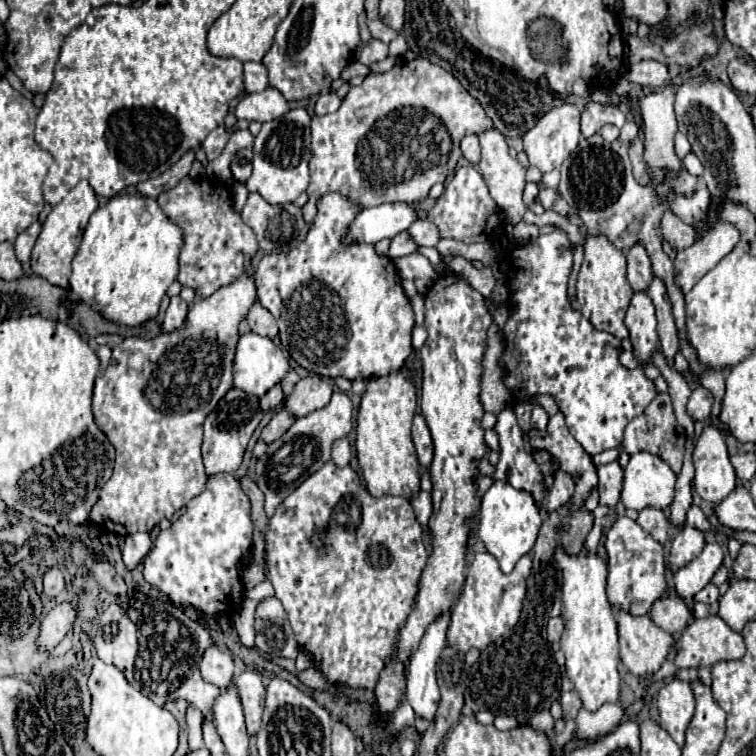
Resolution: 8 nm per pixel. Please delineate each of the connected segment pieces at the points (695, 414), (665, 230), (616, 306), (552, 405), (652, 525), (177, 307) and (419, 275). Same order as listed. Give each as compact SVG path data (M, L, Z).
M698 385L692 391L692 397L688 401L688 415L694 421L708 421L710 413L712 413L712 403L714 403L712 393L708 389L704 389L702 385Z
M668 211L668 213L664 213L664 217L662 217L662 237L664 237L674 249L680 251L680 249L690 247L690 245L696 241L698 231L696 231L692 225L680 221L680 217L676 217L672 211Z
M580 227L580 231L582 231L580 245L584 247L584 261L576 285L580 311L598 331L608 331L618 339L626 339L628 329L624 325L624 317L634 295L626 281L626 255L606 235L592 235L586 227Z
M532 395L532 397L530 397L530 401L532 401L532 403L536 403L536 405L540 405L540 407L544 407L548 415L558 413L558 405L556 405L554 397L550 397L550 395Z
M646 507L638 513L638 519L636 523L646 529L656 541L664 543L668 539L668 529L670 529L670 523L668 523L668 517L662 509L654 509L654 507Z
M172 297L170 307L166 311L166 317L164 317L164 323L162 323L162 331L180 329L186 321L186 315L188 315L188 303L180 297Z
M412 253L408 257L394 259L394 263L396 263L398 273L400 273L402 279L412 279L416 283L420 295L424 295L436 283L436 279L438 279L436 269L420 253Z

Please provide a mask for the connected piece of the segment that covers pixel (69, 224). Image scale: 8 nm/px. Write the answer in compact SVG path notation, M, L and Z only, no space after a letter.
M80 181L66 197L64 201L60 201L52 213L48 215L48 219L42 225L42 233L38 235L38 241L34 245L32 251L32 271L40 277L44 277L46 281L50 281L52 285L58 287L68 287L68 277L70 277L70 263L72 257L80 245L82 239L82 231L88 225L90 215L98 209L98 199L94 189L88 185L88 181Z

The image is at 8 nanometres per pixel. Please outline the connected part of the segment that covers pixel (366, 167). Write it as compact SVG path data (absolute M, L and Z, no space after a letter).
M414 59L394 71L368 75L362 85L348 91L336 113L312 119L310 185L306 189L308 203L302 207L302 217L306 223L312 223L312 201L328 191L340 191L362 207L394 201L416 203L428 197L434 183L444 183L454 175L462 137L480 134L488 127L492 127L492 121L482 105L460 85L460 81L456 81L456 77L452 77L452 73L432 65L428 59Z

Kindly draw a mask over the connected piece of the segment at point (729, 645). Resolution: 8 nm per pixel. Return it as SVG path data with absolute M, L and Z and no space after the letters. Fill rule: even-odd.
M718 615L714 617L706 617L706 619L692 619L690 625L680 633L680 637L676 639L674 647L678 649L676 653L676 667L678 669L686 669L686 667L710 667L718 661L730 661L730 659L740 659L746 653L746 645L744 645L744 637L740 633L736 633L734 629L730 629Z

